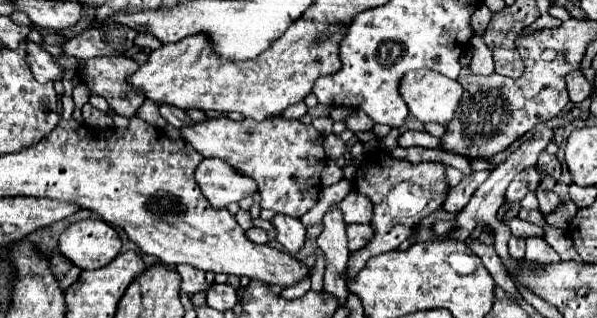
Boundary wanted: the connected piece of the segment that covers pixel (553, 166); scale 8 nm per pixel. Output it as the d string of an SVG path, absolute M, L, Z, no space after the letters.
M543 151L543 153L539 155L537 167L539 167L547 177L553 177L555 181L561 177L561 163L557 161L555 155L549 155L547 151Z

